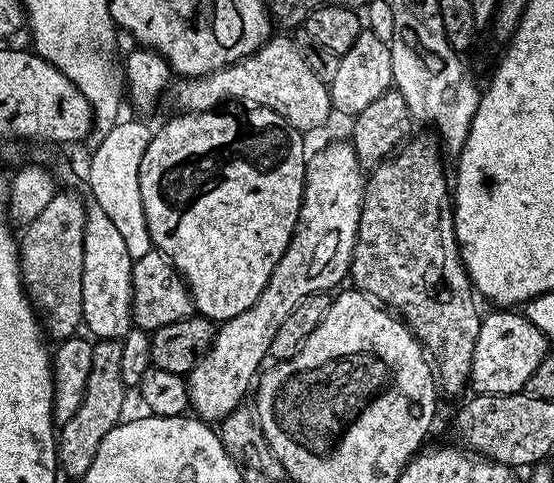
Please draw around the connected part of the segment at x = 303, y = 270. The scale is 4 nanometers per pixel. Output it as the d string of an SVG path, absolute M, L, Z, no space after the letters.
M348 139L337 140L308 157L297 225L283 258L279 258L271 278L267 278L267 286L263 286L263 294L259 294L255 306L218 327L211 350L187 374L189 407L200 419L220 422L240 407L244 401L241 399L254 387L275 333L283 326L287 314L303 298L317 292L328 293L329 288L341 286L336 284L346 283L359 230L365 182L363 166Z

